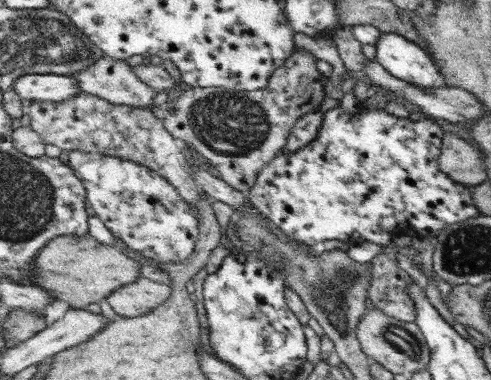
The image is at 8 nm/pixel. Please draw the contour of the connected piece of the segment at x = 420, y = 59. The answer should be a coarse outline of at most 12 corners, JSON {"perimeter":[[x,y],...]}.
{"perimeter":[[381,33],[376,61],[422,89],[447,87],[423,47]]}

